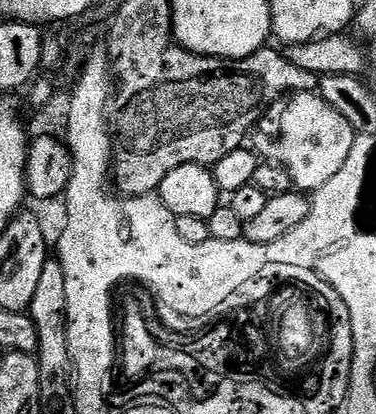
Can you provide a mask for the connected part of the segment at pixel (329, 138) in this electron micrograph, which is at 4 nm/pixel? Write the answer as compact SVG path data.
M296 93L287 102L277 101L265 111L256 124L254 150L261 160L286 169L295 190L314 193L326 185L326 181L330 181L330 177L334 177L342 165L346 165L346 157L350 157L350 149L354 149L356 136L349 121L319 94Z

